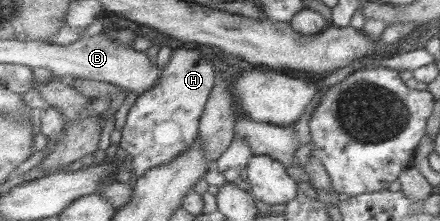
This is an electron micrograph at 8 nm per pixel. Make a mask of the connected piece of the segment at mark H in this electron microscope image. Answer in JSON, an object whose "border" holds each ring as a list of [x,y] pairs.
{"border":[[[179,47],[153,89],[142,94],[128,114],[121,146],[133,156],[138,178],[155,167],[167,165],[195,145],[202,134],[202,117],[218,82],[215,65],[201,53]]]}

